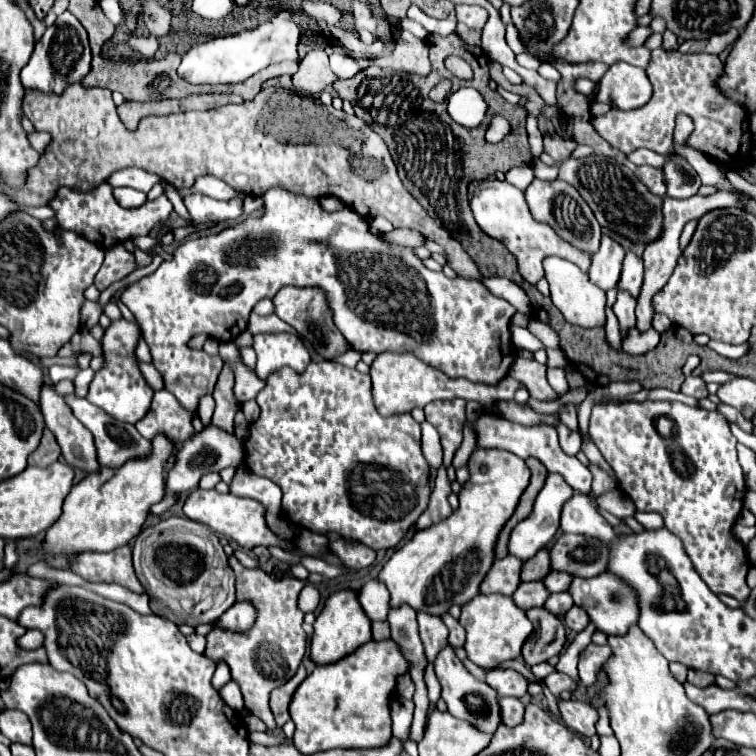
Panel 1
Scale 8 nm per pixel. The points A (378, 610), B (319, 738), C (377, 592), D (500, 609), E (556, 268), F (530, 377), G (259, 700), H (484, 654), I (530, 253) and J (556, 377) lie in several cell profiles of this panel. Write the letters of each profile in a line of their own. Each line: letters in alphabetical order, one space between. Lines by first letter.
A C
B
D H
E
F
G
I
J

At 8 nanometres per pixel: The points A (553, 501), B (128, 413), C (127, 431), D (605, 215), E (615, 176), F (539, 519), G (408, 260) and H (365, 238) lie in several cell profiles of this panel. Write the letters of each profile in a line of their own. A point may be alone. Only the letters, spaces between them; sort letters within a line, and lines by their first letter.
A F
B
C
D E
G H

